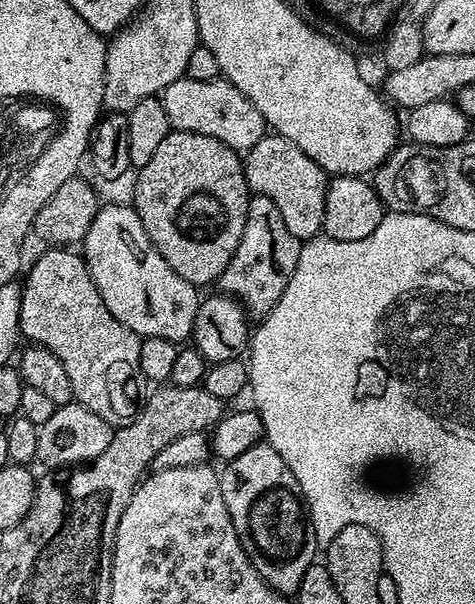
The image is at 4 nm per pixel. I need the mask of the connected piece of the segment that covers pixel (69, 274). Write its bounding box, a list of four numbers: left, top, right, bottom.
[19,249,145,425]

